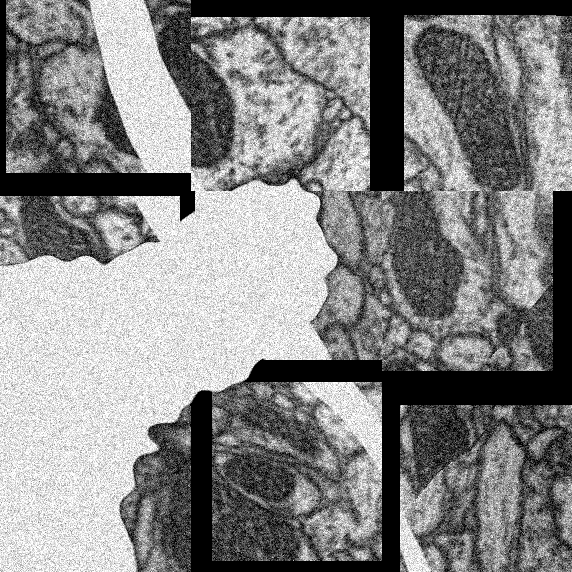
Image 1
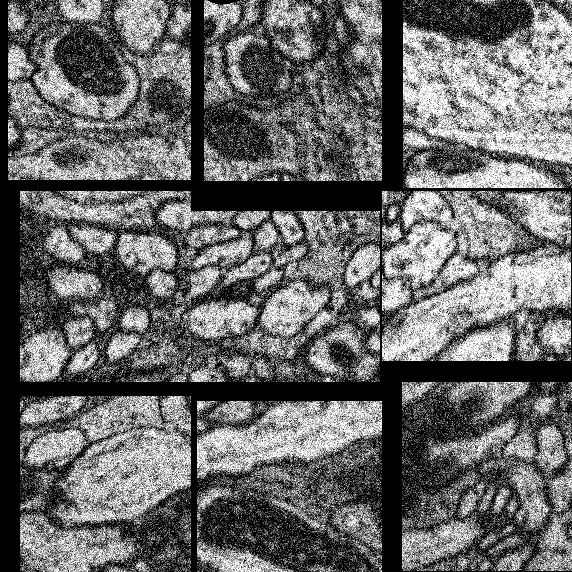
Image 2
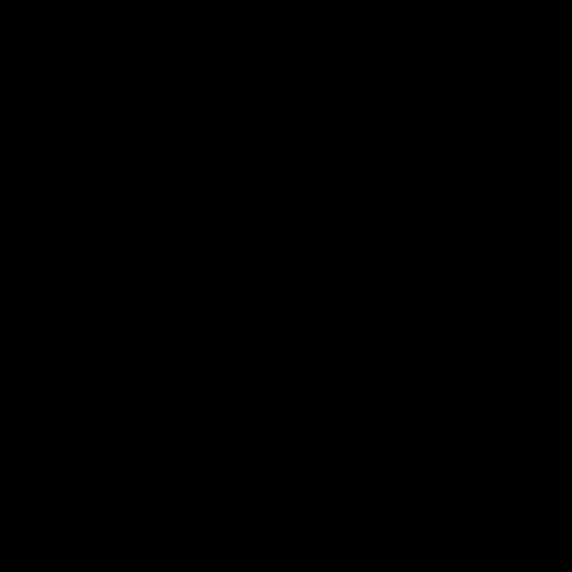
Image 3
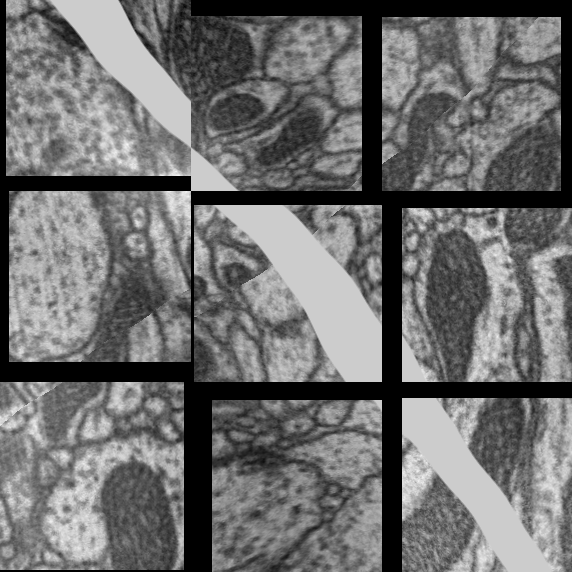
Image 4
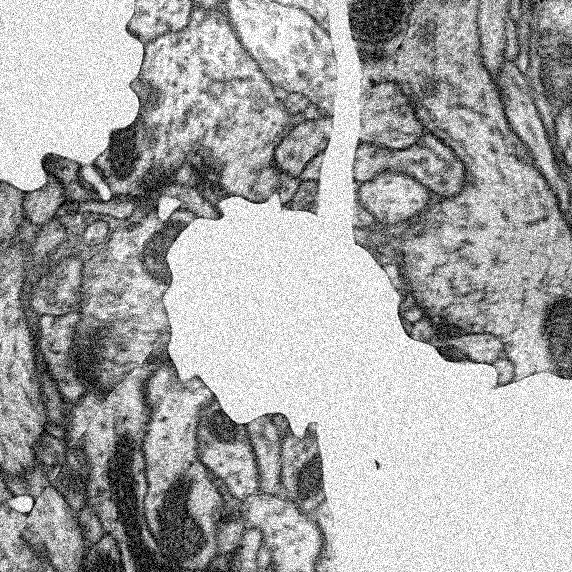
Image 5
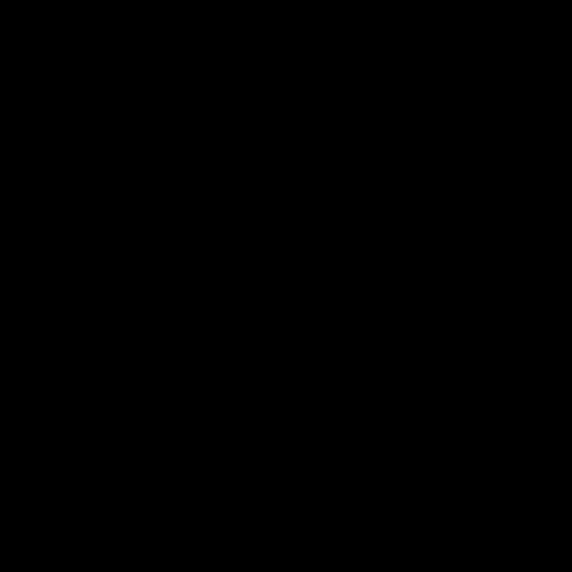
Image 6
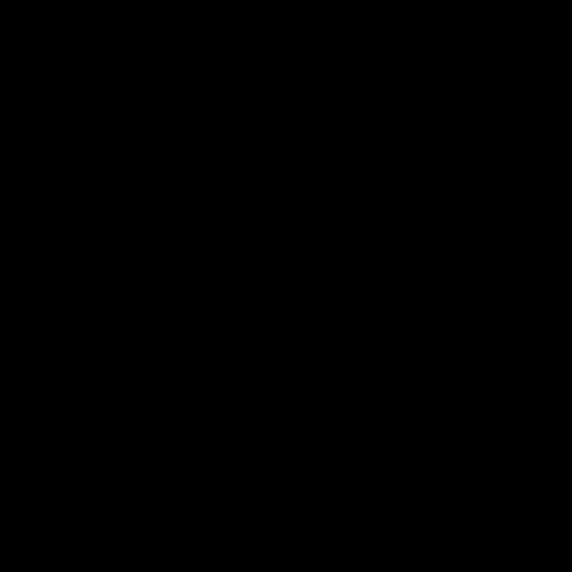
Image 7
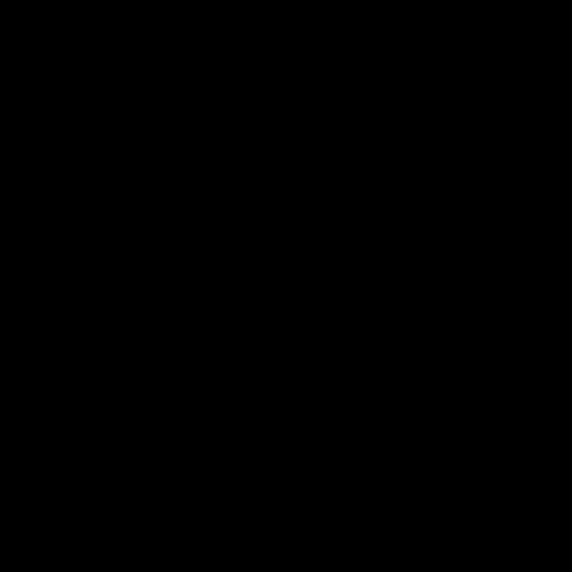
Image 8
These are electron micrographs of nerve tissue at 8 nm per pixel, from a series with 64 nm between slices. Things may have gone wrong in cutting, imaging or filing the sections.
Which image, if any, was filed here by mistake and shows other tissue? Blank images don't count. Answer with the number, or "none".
2

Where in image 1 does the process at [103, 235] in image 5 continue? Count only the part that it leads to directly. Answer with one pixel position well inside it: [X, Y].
[80, 200]

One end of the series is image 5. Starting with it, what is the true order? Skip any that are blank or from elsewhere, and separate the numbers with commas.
5, 4, 1

